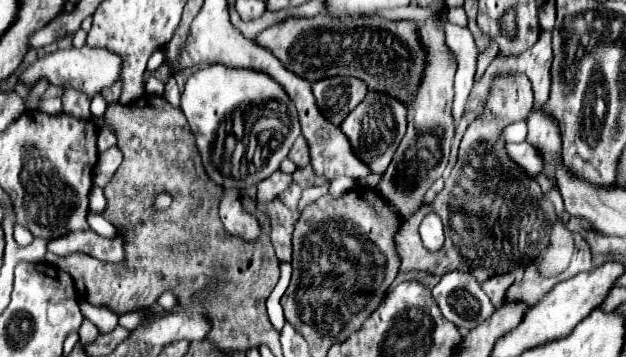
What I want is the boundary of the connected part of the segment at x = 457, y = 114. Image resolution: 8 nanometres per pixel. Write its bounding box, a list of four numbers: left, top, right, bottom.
[444,21,478,123]

